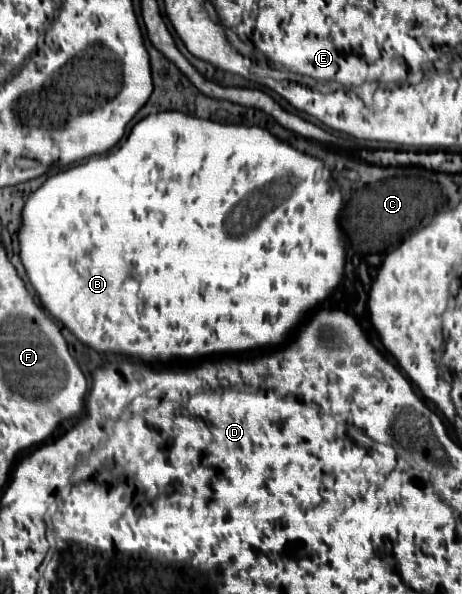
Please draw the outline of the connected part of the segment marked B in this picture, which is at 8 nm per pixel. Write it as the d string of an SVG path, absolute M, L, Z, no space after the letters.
M162 111L138 121L118 149L106 155L94 155L86 163L48 177L48 181L28 197L18 231L20 261L42 309L58 319L80 343L94 351L126 355L144 363L170 363L178 359L186 361L224 353L234 355L254 349L270 349L284 345L306 315L340 287L346 265L346 241L338 223L342 207L342 189L334 181L330 169L326 169L326 163L294 149L286 141L280 141L270 131L258 125L222 125L186 113Z

